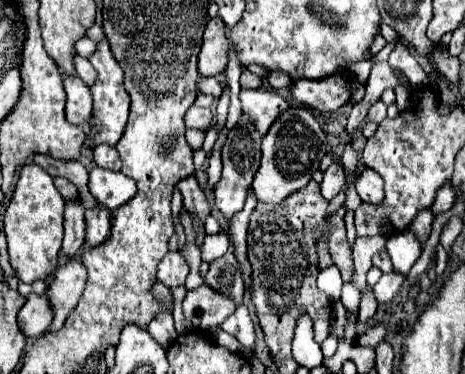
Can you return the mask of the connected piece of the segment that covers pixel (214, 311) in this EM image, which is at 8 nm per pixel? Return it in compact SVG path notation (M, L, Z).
M206 284L188 290L186 298L182 300L182 312L186 320L190 320L192 326L202 332L206 332L212 326L220 326L234 310L236 304L230 298L214 292Z

